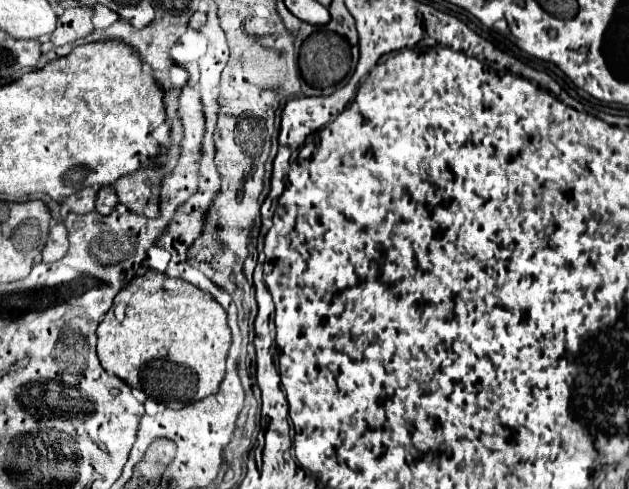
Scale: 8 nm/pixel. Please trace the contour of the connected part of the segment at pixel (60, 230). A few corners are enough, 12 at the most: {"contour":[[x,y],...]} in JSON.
{"contour":[[53,223],[43,261],[61,259],[69,249],[67,229]]}

